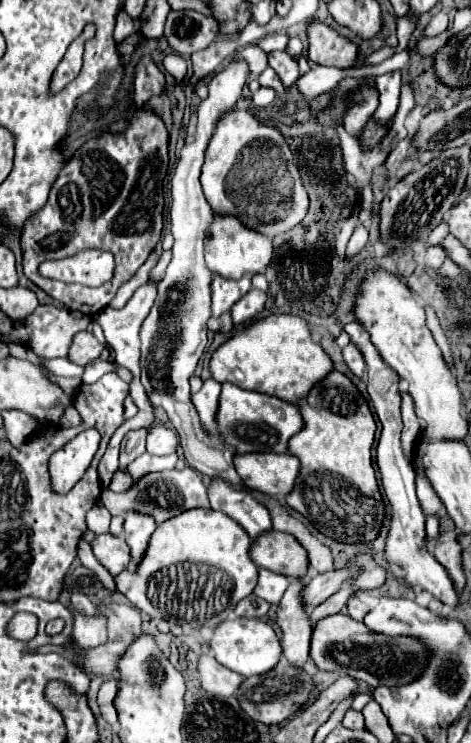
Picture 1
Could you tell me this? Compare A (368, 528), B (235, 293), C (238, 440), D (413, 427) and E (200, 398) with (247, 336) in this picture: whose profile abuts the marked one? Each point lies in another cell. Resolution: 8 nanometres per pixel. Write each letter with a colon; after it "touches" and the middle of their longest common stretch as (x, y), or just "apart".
A: touches (314, 386)
B: apart
C: touches (260, 392)
D: apart
E: touches (216, 380)

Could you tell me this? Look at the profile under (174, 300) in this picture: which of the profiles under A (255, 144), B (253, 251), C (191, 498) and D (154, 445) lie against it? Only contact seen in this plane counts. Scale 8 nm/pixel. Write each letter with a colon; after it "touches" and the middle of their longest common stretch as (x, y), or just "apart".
A: touches (203, 162)
B: touches (203, 246)
C: touches (197, 471)
D: touches (178, 436)

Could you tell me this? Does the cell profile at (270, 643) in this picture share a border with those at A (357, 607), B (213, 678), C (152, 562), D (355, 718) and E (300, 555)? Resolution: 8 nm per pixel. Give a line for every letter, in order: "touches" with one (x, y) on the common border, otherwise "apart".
A: apart
B: touches (225, 666)
C: touches (214, 627)
D: apart
E: apart

